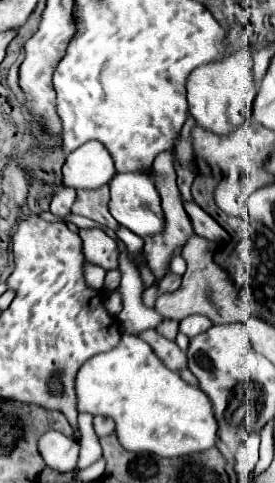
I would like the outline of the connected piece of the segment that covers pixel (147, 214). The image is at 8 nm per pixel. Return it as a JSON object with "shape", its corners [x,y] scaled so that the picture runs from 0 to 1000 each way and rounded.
{"shape":[[[418,360],[396,377],[404,414],[396,414],[396,439],[404,447],[455,472],[469,472],[484,484],[527,493],[556,489],[593,476],[593,431],[578,414],[571,389],[549,381],[549,364],[535,360]]]}

